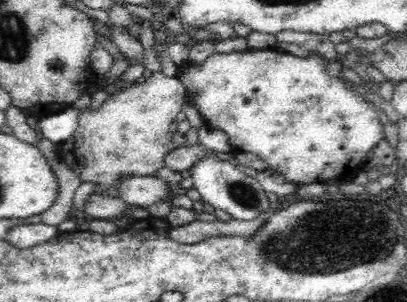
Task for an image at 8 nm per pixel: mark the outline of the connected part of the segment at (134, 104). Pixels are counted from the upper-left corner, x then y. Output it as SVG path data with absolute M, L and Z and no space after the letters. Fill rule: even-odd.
M155 72L148 74L148 80L140 83L138 87L133 85L127 89L115 92L112 96L100 105L99 109L90 110L89 106L83 109L78 119L78 126L75 133L61 143L60 157L81 181L91 181L99 185L113 187L117 183L117 177L125 175L154 175L157 169L163 167L165 153L175 147L185 146L185 138L179 132L171 133L169 127L182 111L182 106L188 102L185 86L176 77L167 77L164 73Z

